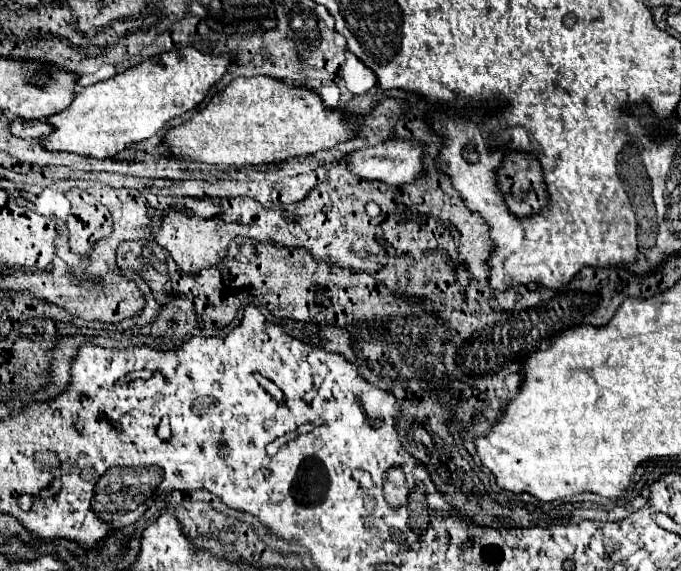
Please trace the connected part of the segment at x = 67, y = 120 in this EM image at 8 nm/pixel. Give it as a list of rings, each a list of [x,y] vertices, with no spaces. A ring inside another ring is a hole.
[[[181,47],[181,49],[173,49],[155,57],[149,57],[145,61],[141,61],[135,67],[129,67],[127,71],[85,87],[75,99],[73,103],[57,113],[51,115],[51,119],[47,119],[51,125],[55,125],[55,133],[51,133],[47,139],[43,139],[45,149],[49,151],[71,151],[71,153],[79,153],[79,155],[91,155],[97,159],[103,157],[111,157],[119,151],[123,151],[125,147],[139,143],[143,139],[149,139],[151,135],[157,135],[163,125],[191,109],[195,109],[209,93],[209,89],[213,85],[217,85],[217,81],[221,81],[221,77],[229,71],[233,63],[233,55],[215,55],[215,53],[203,53],[195,47]]]

